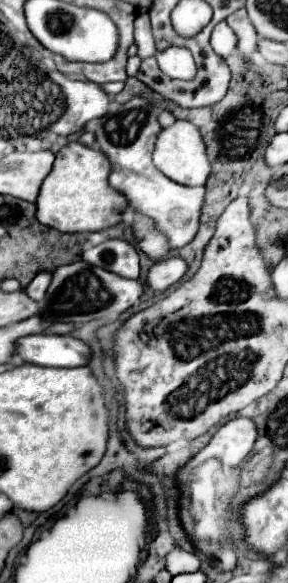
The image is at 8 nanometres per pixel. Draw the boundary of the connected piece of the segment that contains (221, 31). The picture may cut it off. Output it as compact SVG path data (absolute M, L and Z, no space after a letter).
M225 21L217 23L217 27L213 29L213 33L211 33L211 47L213 47L213 51L219 57L229 57L235 51L237 35L233 33L233 29Z

